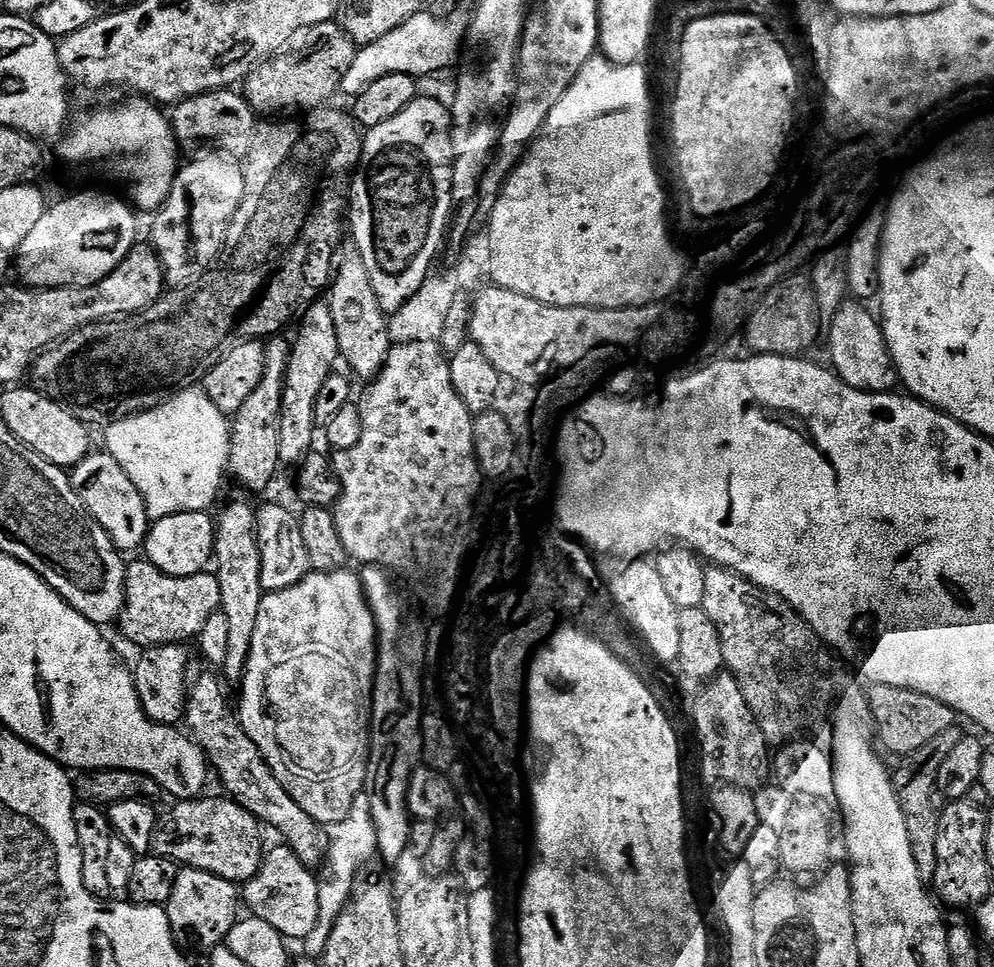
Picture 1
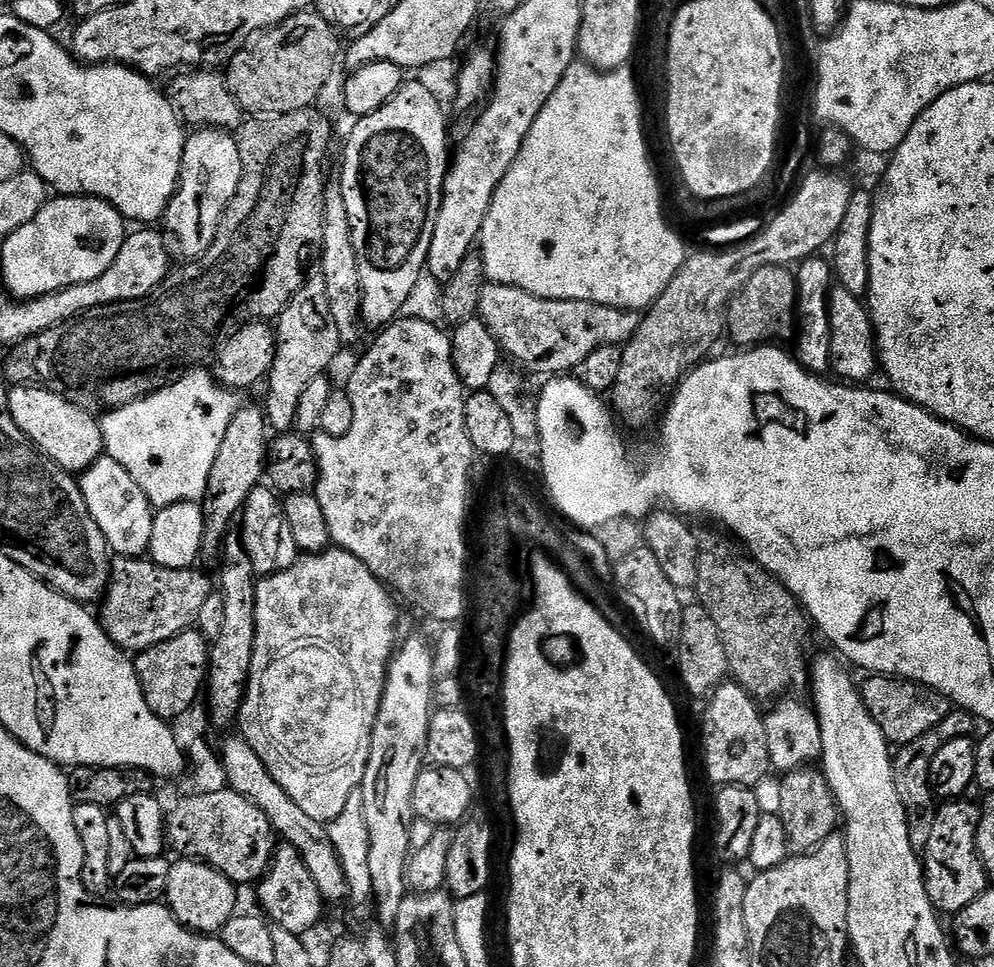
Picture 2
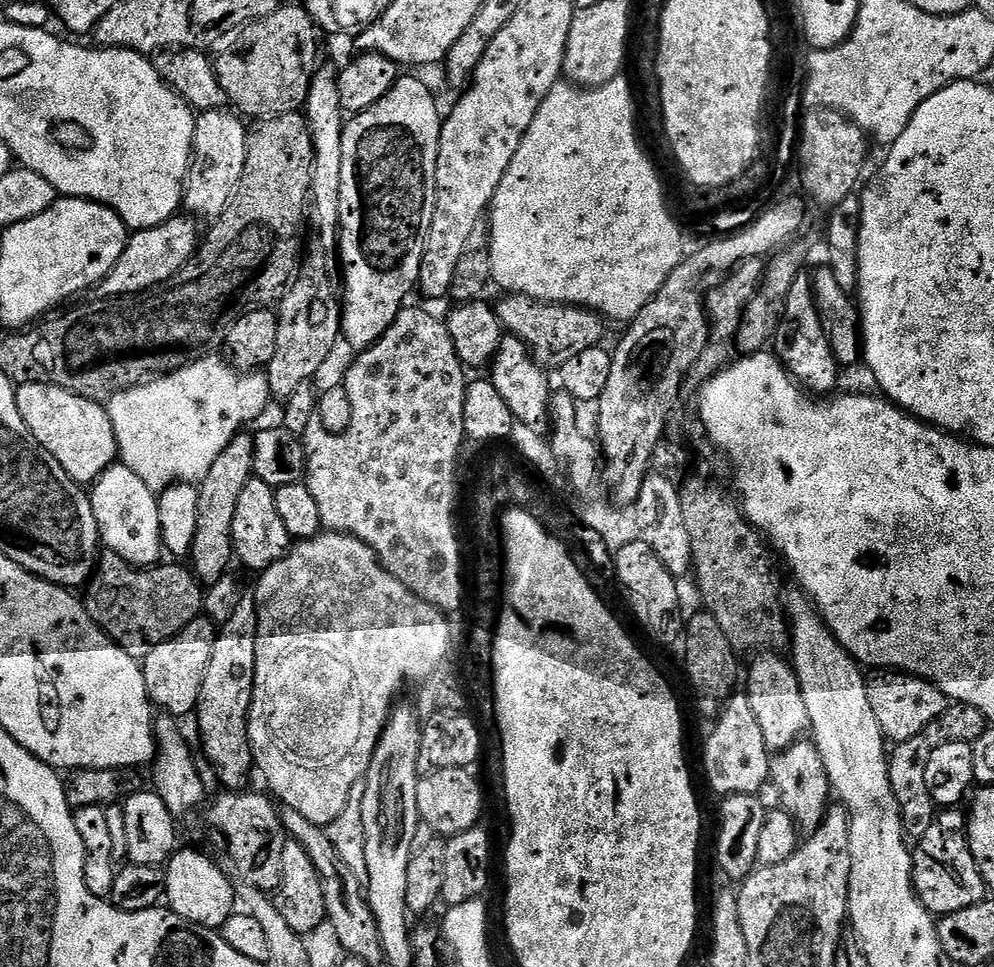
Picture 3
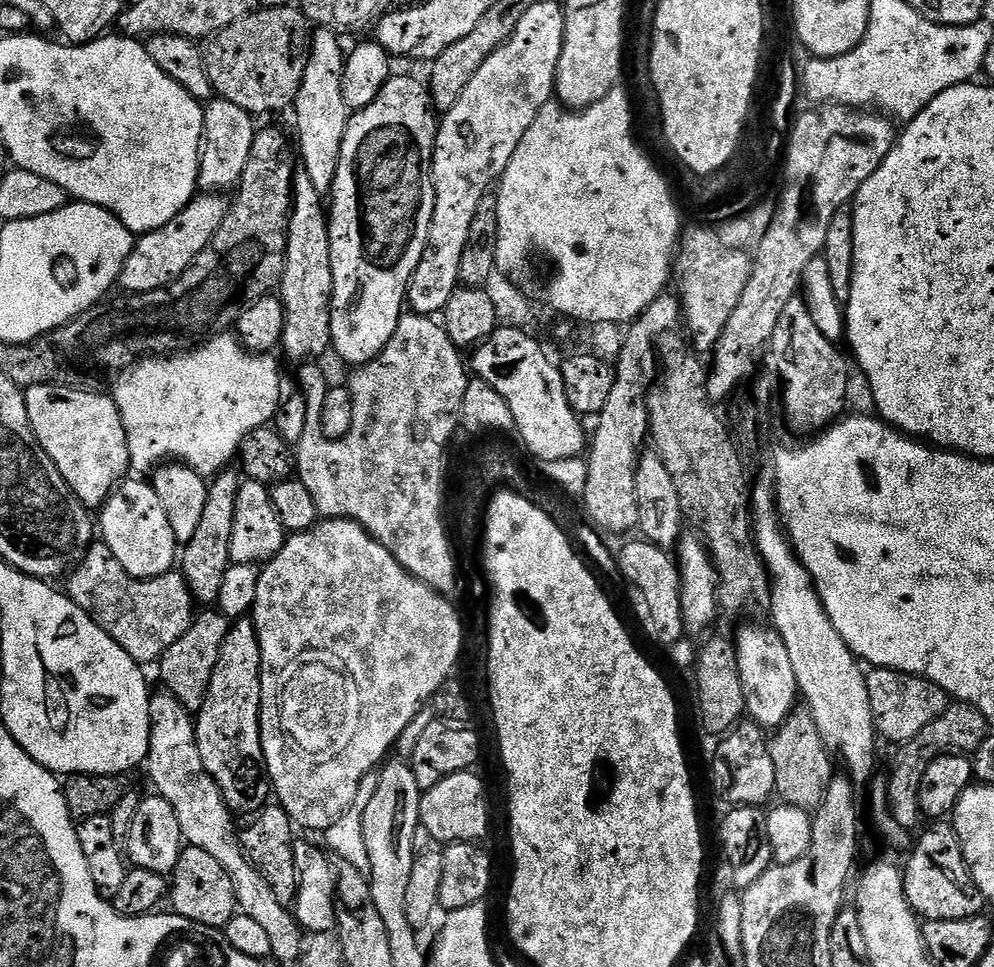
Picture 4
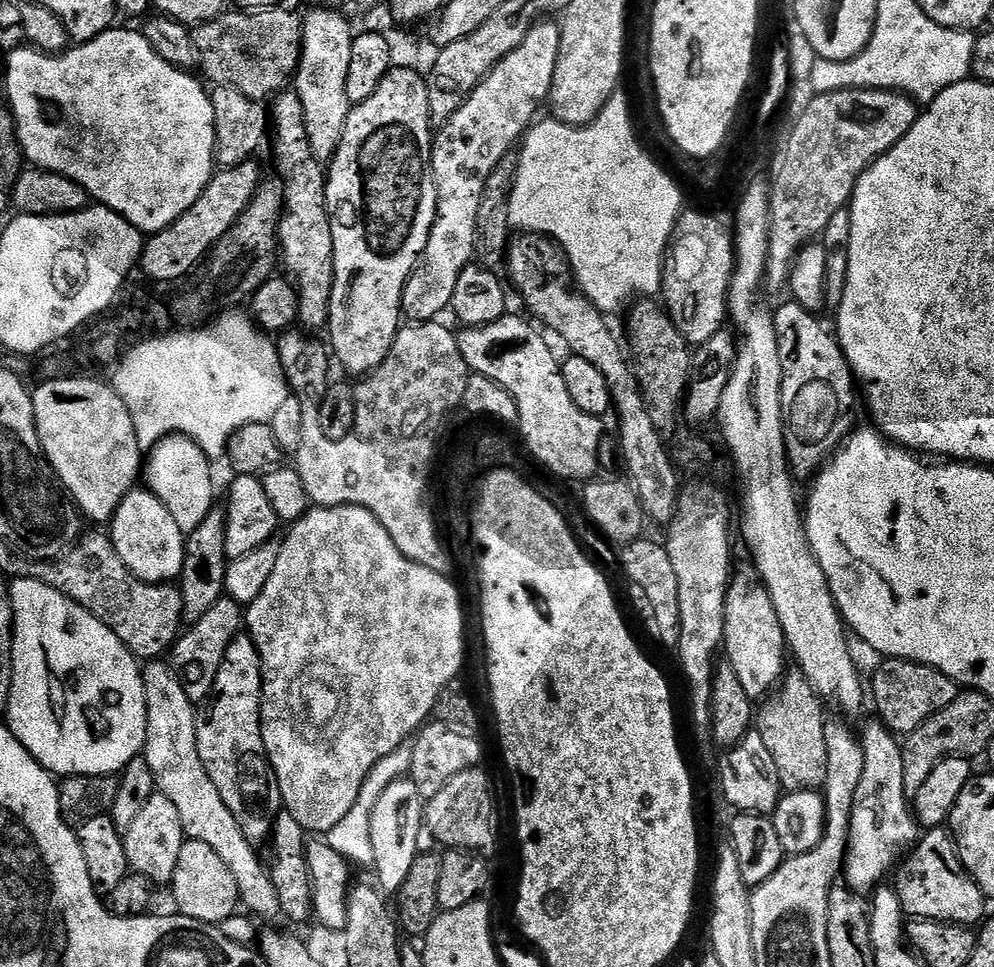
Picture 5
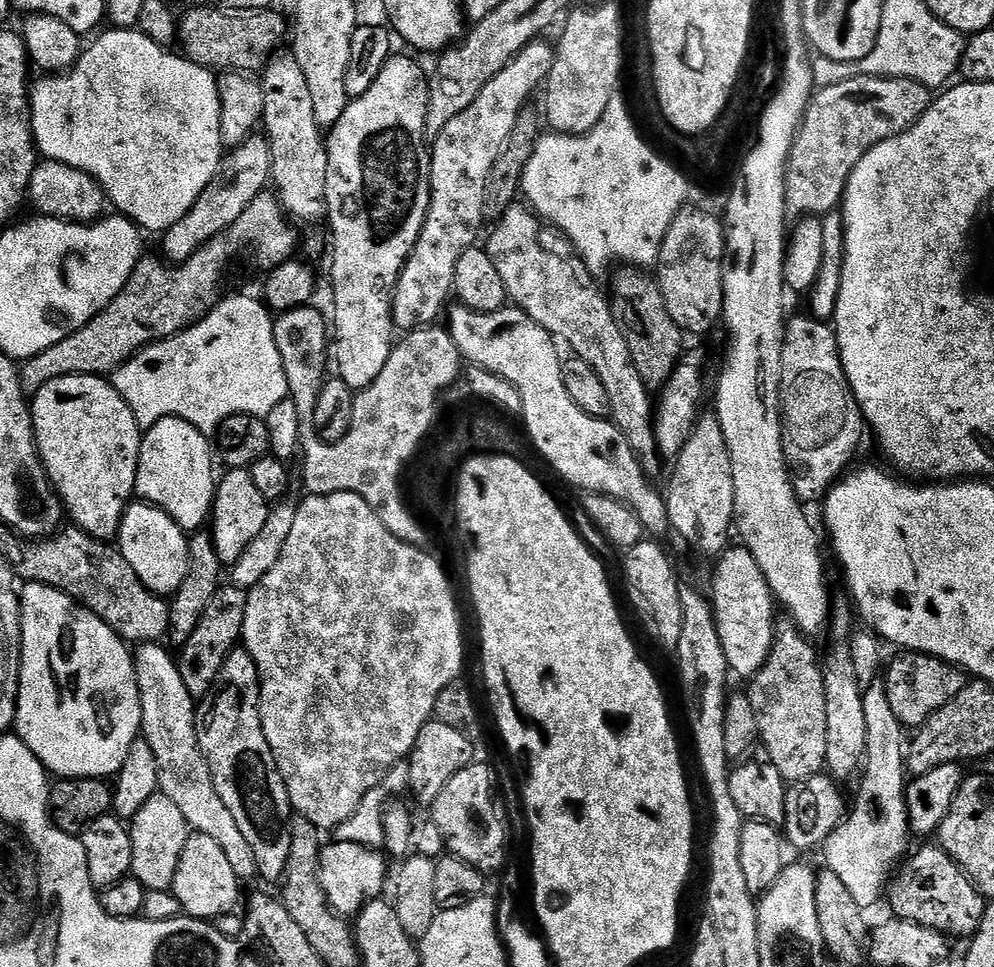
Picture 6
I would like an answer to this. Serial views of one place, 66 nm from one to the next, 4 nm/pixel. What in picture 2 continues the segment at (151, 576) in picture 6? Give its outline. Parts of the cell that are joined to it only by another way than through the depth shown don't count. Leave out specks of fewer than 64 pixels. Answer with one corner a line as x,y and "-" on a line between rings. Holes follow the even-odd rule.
107,454
79,473
78,483
82,498
94,522
98,522
98,530
102,530
109,549
116,556
143,557
154,534
154,509
146,494
142,494
142,486
138,486
138,482
134,482
134,478

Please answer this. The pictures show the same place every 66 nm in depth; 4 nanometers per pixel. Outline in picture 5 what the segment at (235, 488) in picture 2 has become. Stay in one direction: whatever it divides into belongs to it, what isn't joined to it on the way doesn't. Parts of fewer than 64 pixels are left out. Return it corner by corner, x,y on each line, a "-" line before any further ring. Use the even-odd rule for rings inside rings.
213,506
206,518
193,532
187,533
184,542
184,561
180,571
178,587
182,594
184,607
184,624
196,624
210,610
214,610
214,602
225,599
226,570
229,558
226,554
226,511
223,507

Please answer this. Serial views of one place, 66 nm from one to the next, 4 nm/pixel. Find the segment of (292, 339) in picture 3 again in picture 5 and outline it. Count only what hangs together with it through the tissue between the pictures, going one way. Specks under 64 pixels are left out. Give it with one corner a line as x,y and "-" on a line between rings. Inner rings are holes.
285,90
275,97
270,104
270,144
276,155
276,172
279,184
284,188
284,210
278,225
278,248
282,253
282,264
288,267
287,275
297,292
300,293
298,302
298,324
301,329
316,334
328,327
328,311
330,310
330,294
334,286
334,234
330,234
328,207
324,193
326,168
321,161
314,158
310,150
310,138
306,138
306,126
302,114
302,102
296,97
295,91

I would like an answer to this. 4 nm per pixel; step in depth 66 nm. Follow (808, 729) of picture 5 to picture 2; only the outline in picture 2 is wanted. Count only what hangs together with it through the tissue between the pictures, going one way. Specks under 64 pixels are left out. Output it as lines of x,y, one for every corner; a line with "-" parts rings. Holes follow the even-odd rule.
816,766
795,768
792,772
783,773
781,780
784,781
780,784
780,809
778,809
778,815
784,821
788,843
797,853
811,852
825,838
837,831
836,823
841,823
842,813
840,811
840,805
836,803
836,795
830,790
828,780
824,777
823,771

